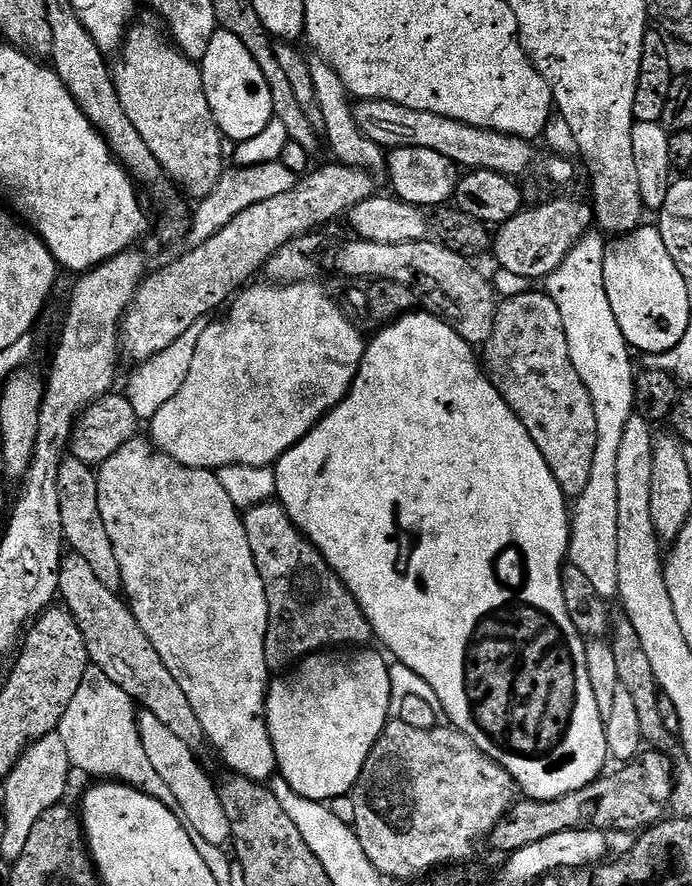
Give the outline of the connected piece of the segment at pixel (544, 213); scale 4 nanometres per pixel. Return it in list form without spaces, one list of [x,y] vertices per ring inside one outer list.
[[[548,200],[537,208],[528,206],[495,229],[490,252],[492,256],[496,255],[495,263],[499,267],[533,282],[544,282],[554,270],[558,270],[558,266],[562,266],[570,250],[574,250],[577,242],[589,231],[593,220],[592,208],[576,200]]]

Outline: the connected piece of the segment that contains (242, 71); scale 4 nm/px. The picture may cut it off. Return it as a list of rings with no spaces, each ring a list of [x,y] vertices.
[[[218,30],[214,38],[210,38],[210,46],[206,49],[204,59],[199,61],[199,66],[206,102],[210,102],[220,135],[229,141],[241,142],[262,133],[274,118],[270,86],[266,86],[266,78],[262,78],[262,70],[258,70],[258,62],[254,62],[250,50],[246,50],[246,46],[242,46],[234,34]]]

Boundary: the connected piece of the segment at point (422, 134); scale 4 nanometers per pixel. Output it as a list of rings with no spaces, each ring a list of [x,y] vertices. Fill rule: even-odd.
[[[360,100],[354,108],[356,121],[375,144],[385,150],[394,148],[425,148],[442,154],[442,158],[450,158],[461,169],[494,170],[503,176],[520,178],[535,158],[533,145],[520,136],[507,136],[489,128],[475,128],[469,124],[458,122],[454,118],[446,118],[442,114],[434,114],[426,110],[410,110],[406,106],[398,106],[398,102],[389,100]]]

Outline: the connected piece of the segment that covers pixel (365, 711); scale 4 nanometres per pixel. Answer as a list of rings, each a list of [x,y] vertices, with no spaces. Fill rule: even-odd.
[[[356,646],[351,650],[314,652],[269,683],[266,718],[270,742],[274,742],[278,776],[302,794],[302,798],[327,802],[349,795],[366,766],[370,750],[374,750],[374,744],[389,722],[392,712],[390,664],[370,649],[368,646]]]

